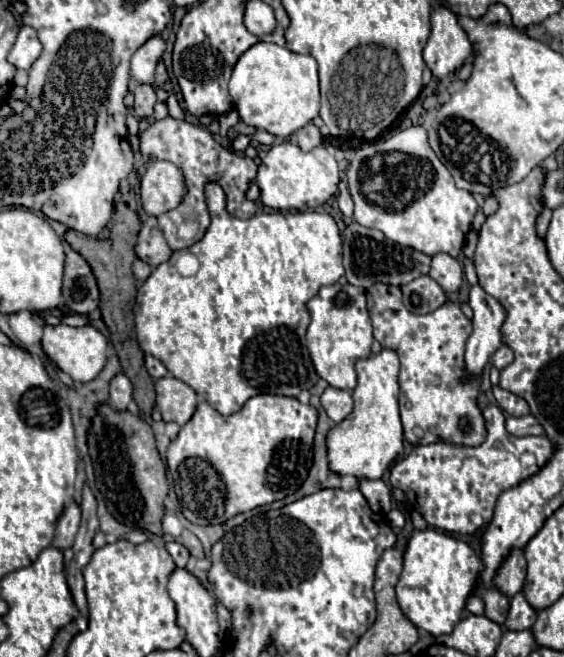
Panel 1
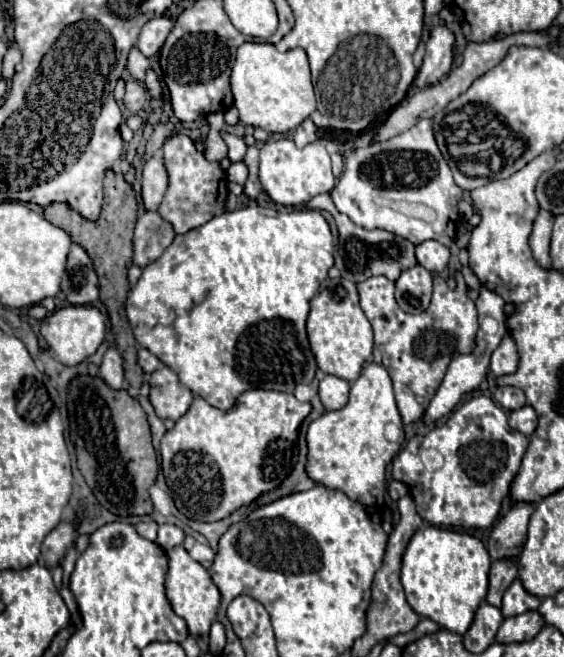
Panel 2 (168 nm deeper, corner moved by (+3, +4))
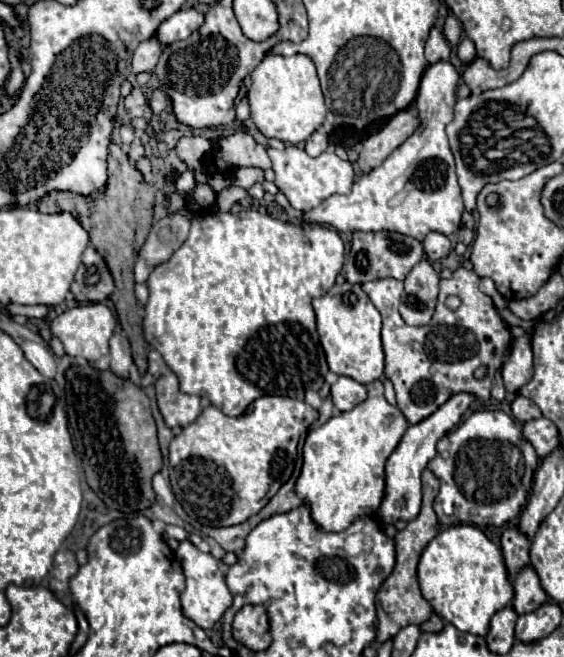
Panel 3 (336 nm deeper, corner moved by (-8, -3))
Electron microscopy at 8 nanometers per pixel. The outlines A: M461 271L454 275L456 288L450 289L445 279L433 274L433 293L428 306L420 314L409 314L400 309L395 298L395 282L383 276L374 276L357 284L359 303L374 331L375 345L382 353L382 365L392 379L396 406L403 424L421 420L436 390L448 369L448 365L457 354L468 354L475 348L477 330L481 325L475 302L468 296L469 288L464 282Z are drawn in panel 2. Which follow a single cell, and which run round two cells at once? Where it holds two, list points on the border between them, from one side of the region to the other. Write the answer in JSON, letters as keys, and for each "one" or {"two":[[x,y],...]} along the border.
{"A":"one"}

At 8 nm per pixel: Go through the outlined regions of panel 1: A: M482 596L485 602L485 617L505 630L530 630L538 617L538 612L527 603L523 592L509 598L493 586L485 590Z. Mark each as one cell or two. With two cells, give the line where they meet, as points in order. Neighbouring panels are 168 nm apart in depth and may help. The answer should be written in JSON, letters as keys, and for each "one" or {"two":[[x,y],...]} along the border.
{"A":{"two":[[510,598],[508,613],[504,619],[503,626]]}}

